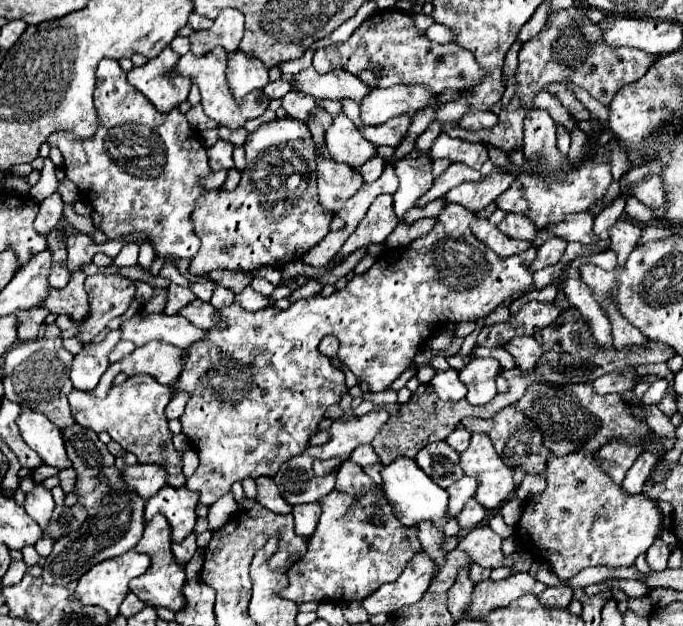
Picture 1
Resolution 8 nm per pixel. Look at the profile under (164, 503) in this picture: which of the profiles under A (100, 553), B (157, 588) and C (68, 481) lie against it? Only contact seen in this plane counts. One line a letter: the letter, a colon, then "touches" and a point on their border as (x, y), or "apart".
A: touches (143, 510)
B: touches (167, 522)
C: apart

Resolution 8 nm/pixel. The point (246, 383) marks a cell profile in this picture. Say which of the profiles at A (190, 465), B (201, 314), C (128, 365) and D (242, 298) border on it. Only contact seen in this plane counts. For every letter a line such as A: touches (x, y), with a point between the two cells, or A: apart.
A: touches (197, 458)
B: touches (216, 327)
C: touches (182, 368)
D: touches (248, 310)

